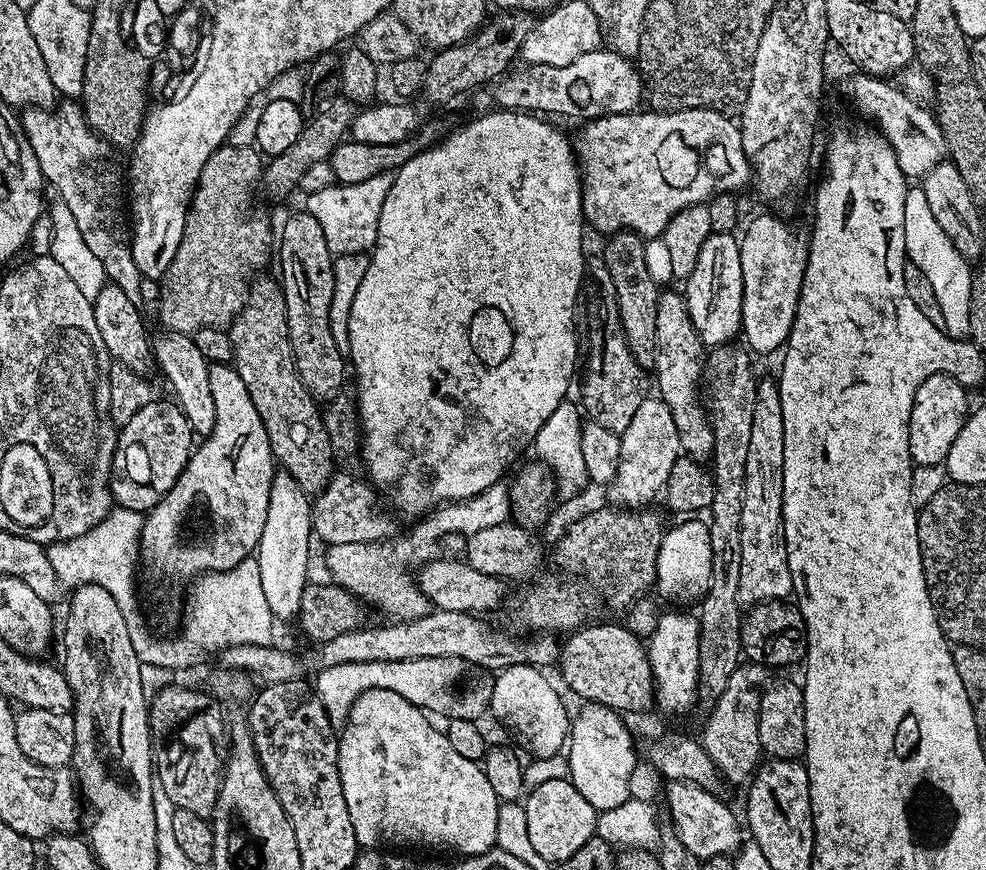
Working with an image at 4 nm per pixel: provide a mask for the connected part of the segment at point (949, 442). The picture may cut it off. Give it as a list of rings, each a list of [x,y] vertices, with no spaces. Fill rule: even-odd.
[[[939,372],[922,382],[916,391],[916,401],[910,410],[910,454],[913,465],[943,465],[946,454],[950,454],[950,446],[954,446],[954,438],[958,438],[958,430],[968,421],[970,407],[968,396],[959,379]]]

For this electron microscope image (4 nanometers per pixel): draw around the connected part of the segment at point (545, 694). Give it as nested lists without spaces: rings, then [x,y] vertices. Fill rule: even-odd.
[[[515,664],[501,669],[493,679],[489,713],[506,727],[514,730],[527,743],[535,759],[549,759],[559,755],[567,745],[571,728],[568,714],[557,690],[533,664]]]

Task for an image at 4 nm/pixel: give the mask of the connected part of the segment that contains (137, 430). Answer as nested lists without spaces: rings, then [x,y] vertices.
[[[163,398],[152,400],[146,406],[142,406],[142,410],[138,410],[138,414],[134,414],[134,418],[130,418],[130,422],[126,422],[119,429],[119,447],[112,459],[108,489],[112,492],[113,501],[121,508],[134,510],[141,514],[151,512],[154,505],[162,502],[162,498],[170,490],[170,486],[174,486],[174,482],[178,482],[178,474],[182,474],[189,456],[194,451],[194,433],[186,414],[183,413],[178,403],[171,399],[168,400],[163,400]]]

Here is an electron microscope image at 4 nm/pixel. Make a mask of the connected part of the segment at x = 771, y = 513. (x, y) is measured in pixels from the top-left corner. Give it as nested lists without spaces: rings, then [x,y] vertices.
[[[761,379],[757,386],[757,404],[750,429],[750,446],[746,455],[746,498],[742,498],[742,562],[738,574],[741,601],[762,604],[765,600],[787,601],[792,596],[792,575],[788,569],[788,551],[782,518],[782,490],[784,489],[784,431],[782,430],[782,402],[780,385],[775,379]]]

